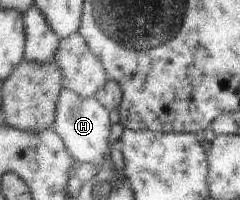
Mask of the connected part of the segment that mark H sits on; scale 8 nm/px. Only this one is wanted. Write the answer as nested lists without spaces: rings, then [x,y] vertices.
[[[66,88],[57,106],[57,121],[53,129],[63,138],[66,149],[79,164],[97,162],[101,165],[109,163],[108,153],[111,151],[112,115],[97,99],[79,95],[75,90]]]

